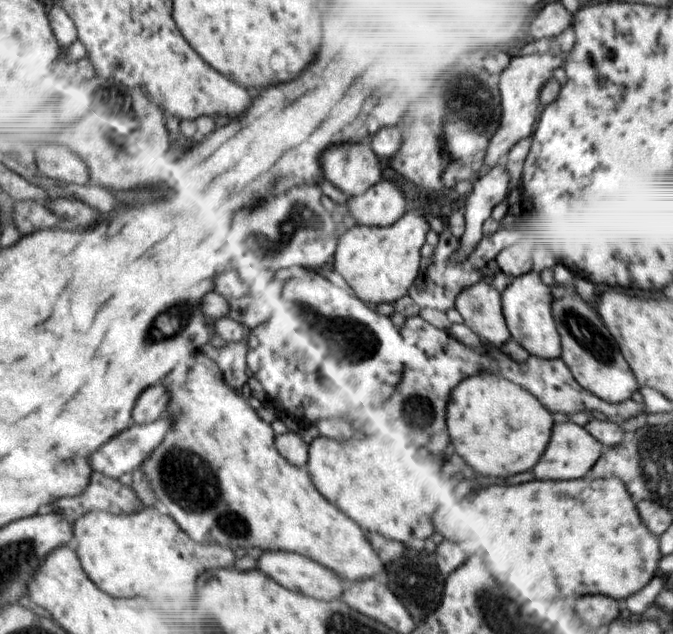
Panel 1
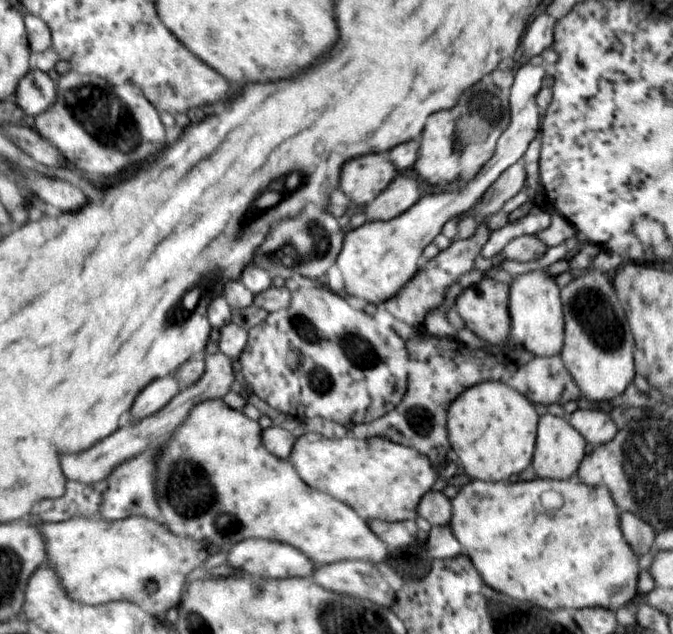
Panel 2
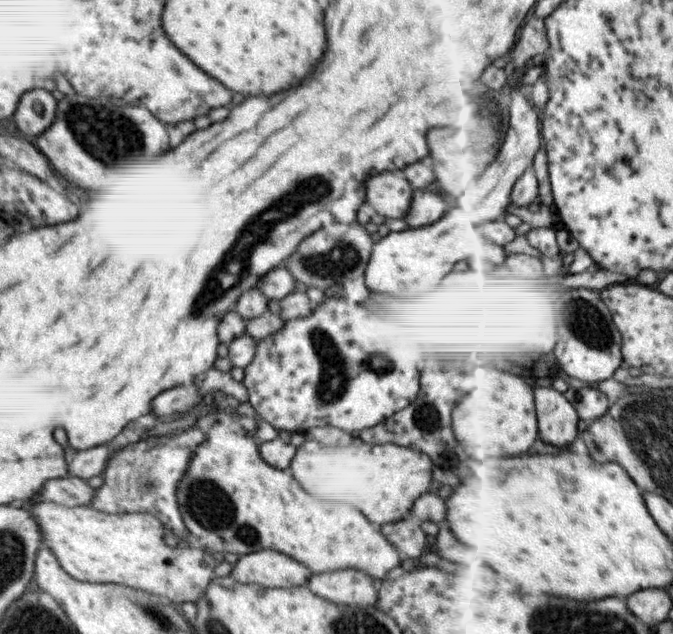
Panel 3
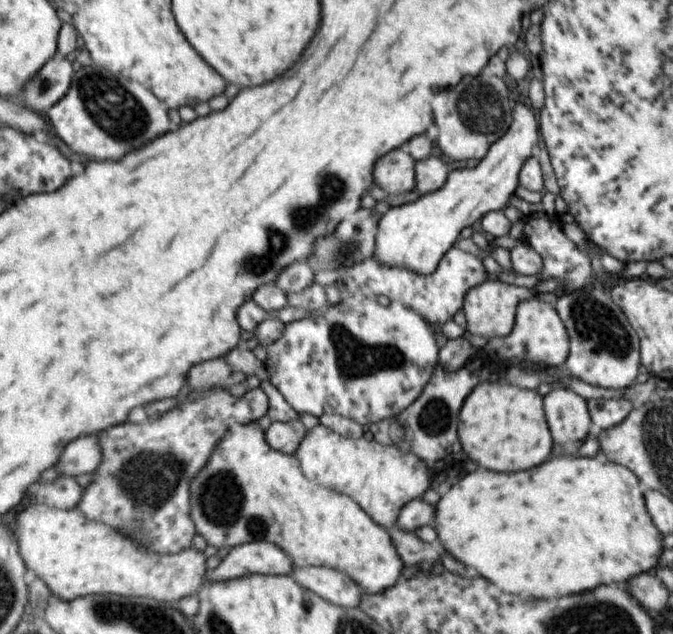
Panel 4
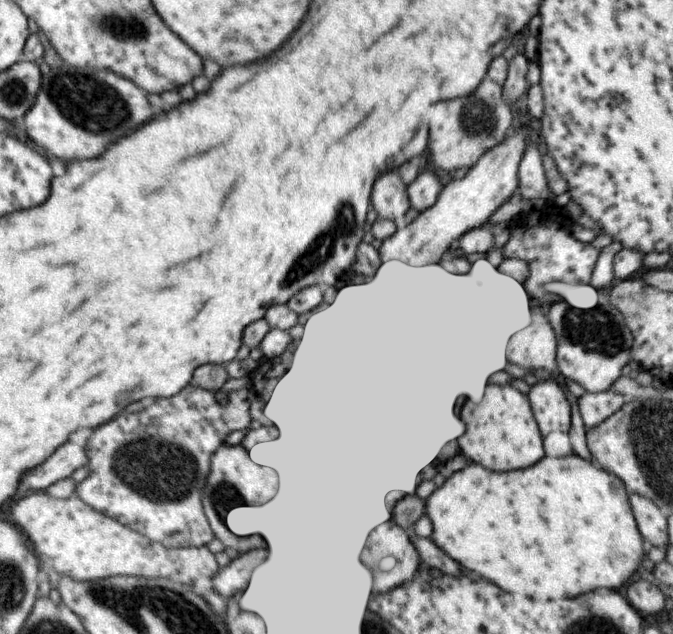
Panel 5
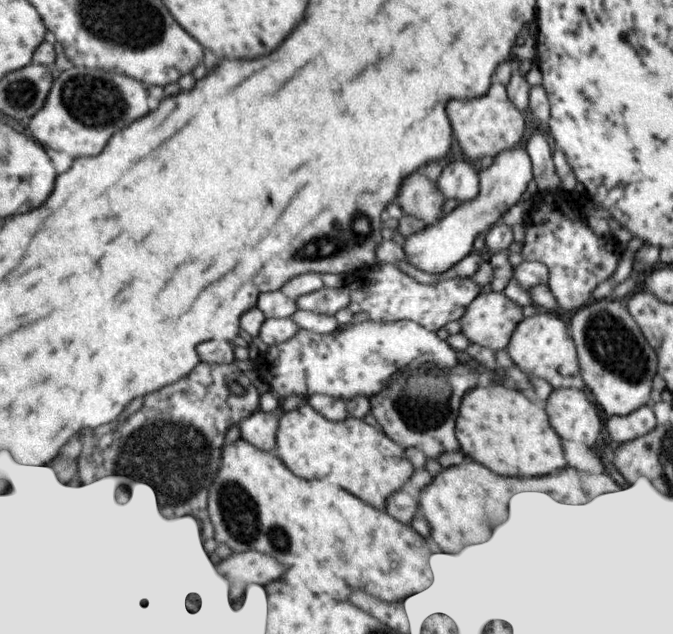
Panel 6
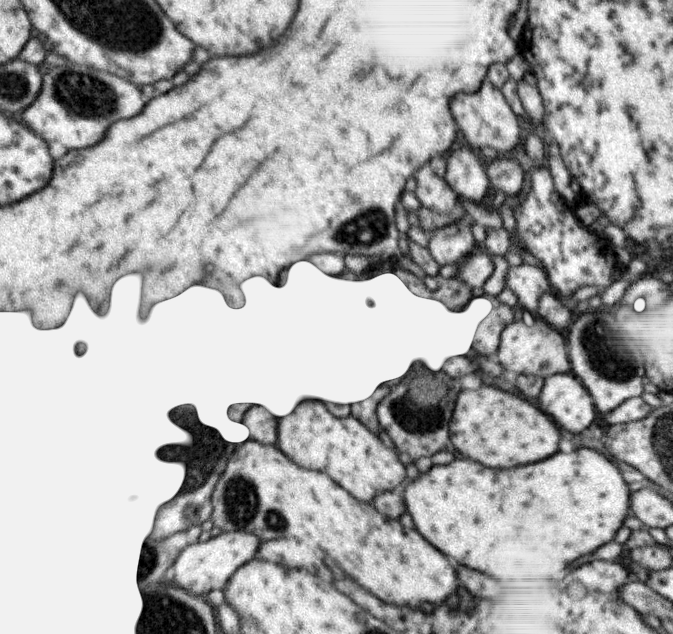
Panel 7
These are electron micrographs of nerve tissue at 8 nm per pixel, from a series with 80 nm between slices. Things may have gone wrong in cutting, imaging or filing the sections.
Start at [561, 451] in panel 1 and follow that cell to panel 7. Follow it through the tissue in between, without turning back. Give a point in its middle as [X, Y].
[562, 396]

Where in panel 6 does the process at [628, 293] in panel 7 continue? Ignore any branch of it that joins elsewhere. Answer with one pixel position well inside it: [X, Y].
[672, 285]

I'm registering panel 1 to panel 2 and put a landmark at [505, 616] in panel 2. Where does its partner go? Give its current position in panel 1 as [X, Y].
[519, 621]

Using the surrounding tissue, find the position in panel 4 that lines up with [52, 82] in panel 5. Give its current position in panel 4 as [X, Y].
[81, 76]

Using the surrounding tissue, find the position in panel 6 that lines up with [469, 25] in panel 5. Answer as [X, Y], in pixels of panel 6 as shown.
[475, 23]

